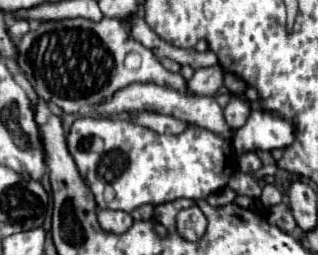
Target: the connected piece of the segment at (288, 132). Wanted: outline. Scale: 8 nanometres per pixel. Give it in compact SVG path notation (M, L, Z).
M252 109L244 127L240 127L232 147L236 153L246 153L252 147L262 151L284 149L294 141L294 125L284 121L280 115L266 109Z

